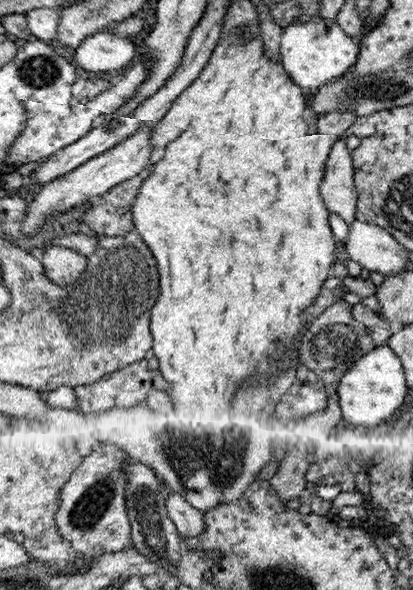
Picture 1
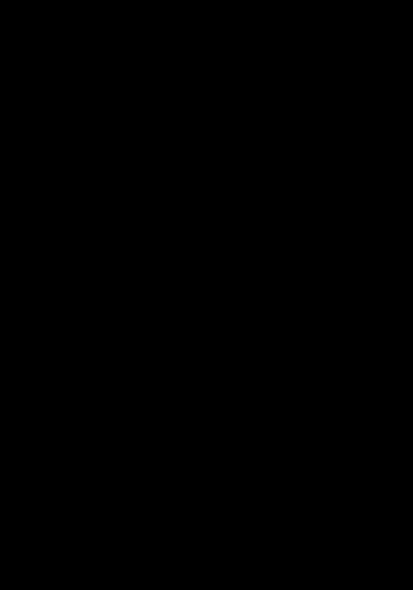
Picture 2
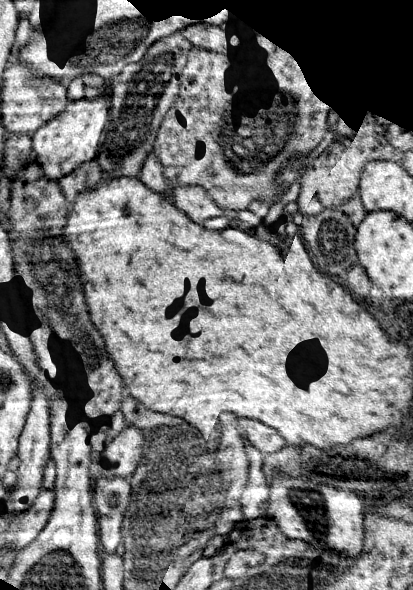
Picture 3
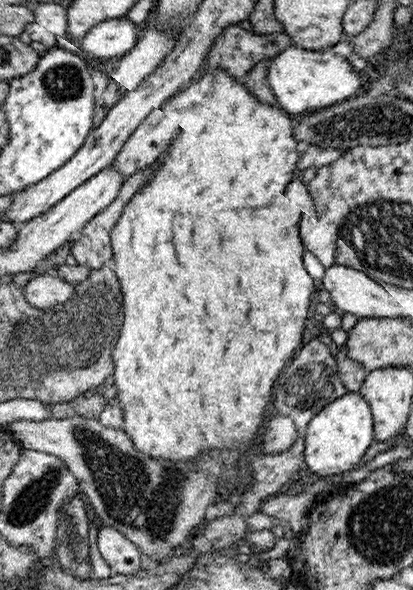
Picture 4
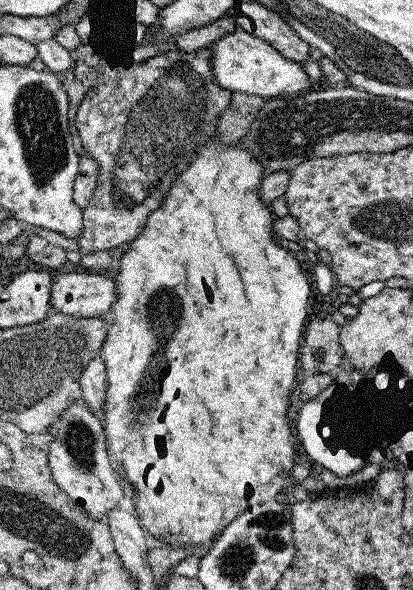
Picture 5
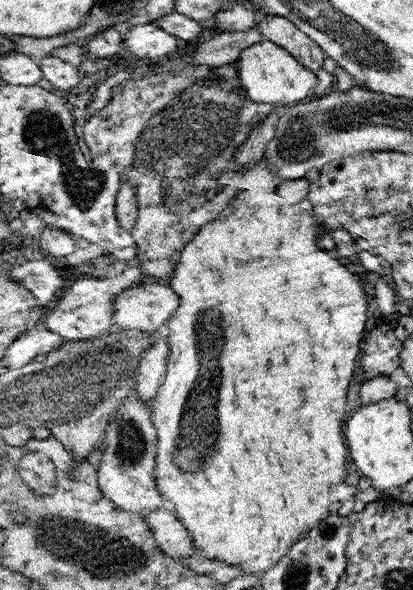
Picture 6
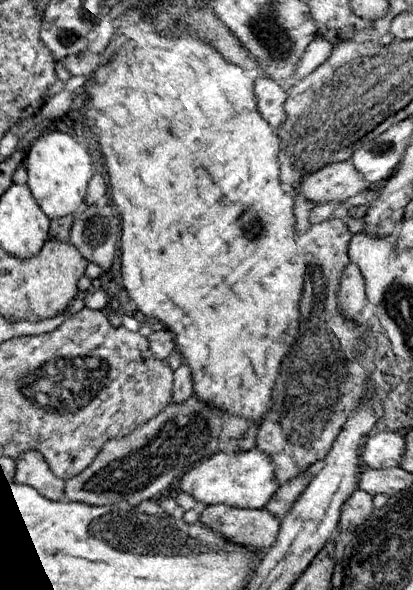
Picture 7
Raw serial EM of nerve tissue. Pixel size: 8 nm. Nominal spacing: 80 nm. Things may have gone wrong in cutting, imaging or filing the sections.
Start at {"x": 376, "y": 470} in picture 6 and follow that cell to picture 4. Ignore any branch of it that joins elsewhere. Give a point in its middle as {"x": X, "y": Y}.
{"x": 340, "y": 436}

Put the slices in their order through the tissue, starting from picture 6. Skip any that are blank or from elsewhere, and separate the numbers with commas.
6, 5, 7, 3, 4, 1

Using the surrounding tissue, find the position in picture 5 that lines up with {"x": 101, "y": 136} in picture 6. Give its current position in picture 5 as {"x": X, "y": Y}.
{"x": 87, "y": 125}

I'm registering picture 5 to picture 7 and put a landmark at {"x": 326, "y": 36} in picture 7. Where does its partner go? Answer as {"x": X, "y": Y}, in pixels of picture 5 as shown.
{"x": 39, "y": 444}

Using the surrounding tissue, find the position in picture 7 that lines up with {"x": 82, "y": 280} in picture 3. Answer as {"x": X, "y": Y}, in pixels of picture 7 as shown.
{"x": 289, "y": 362}

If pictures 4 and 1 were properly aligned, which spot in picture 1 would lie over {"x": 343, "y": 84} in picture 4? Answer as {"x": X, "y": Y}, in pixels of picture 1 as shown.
{"x": 335, "y": 55}

